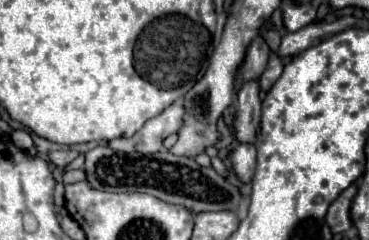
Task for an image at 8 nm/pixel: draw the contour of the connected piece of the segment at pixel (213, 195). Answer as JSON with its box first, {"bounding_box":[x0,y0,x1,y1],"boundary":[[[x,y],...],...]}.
{"bounding_box":[84,147,244,215],"boundary":[[[94,147],[84,161],[86,181],[96,191],[108,193],[148,193],[172,205],[184,205],[192,215],[202,211],[236,211],[244,199],[240,189],[228,183],[210,167],[200,167],[194,159],[156,151],[152,155],[126,155],[108,147]]]}

